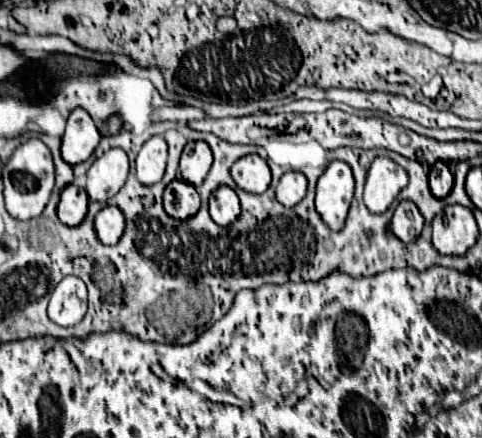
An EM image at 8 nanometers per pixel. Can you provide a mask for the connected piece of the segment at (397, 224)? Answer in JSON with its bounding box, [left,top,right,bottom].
[392,203,425,243]

